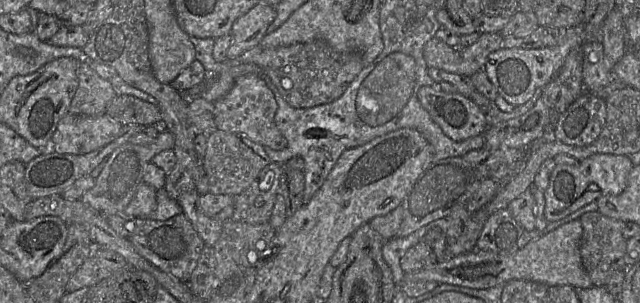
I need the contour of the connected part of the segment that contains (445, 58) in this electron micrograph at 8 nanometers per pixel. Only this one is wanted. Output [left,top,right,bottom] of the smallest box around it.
[423,37,482,78]

